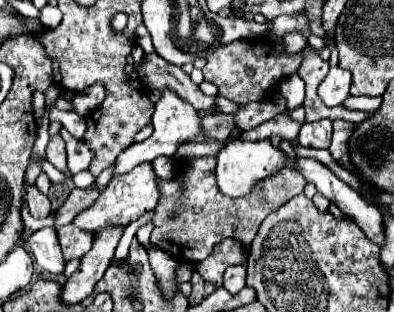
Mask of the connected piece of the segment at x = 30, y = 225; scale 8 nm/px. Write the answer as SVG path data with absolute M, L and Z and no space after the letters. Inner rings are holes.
M25 196L23 198L23 204L21 208L21 217L22 223L24 223L24 227L26 227L28 231L36 231L36 229L42 229L42 227L50 227L50 225L52 225L52 221L54 221L54 217L52 217L52 219L44 219L44 221L40 221L40 219L34 219L34 217L28 213Z

